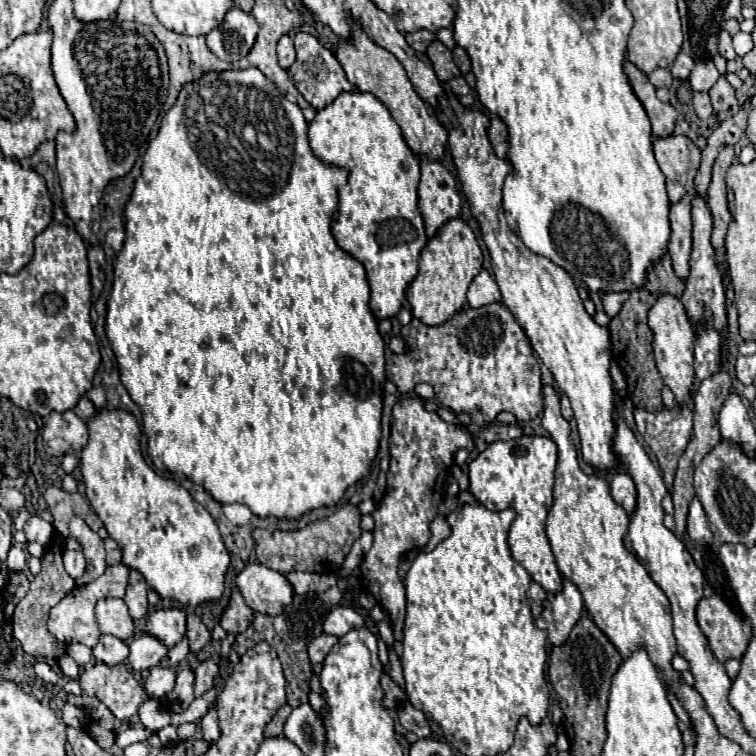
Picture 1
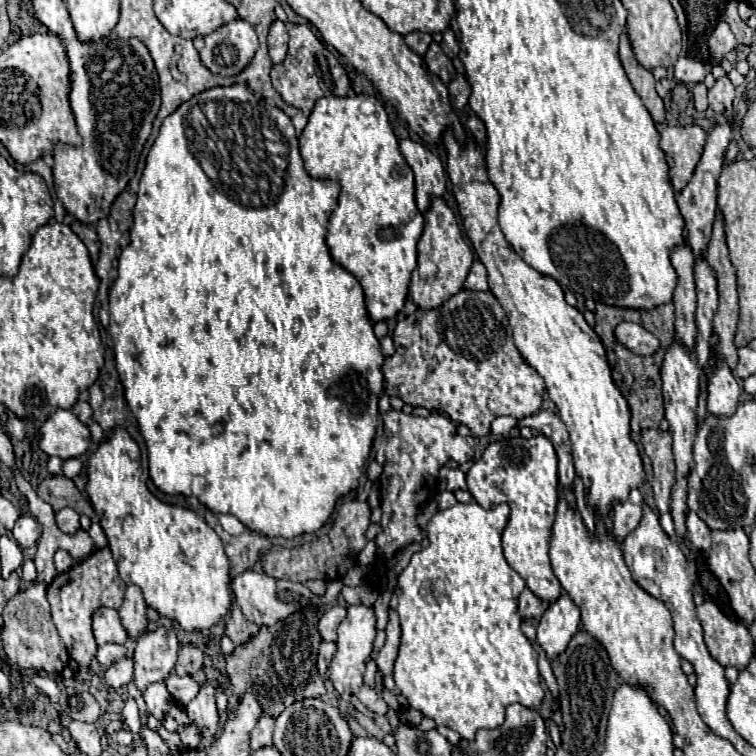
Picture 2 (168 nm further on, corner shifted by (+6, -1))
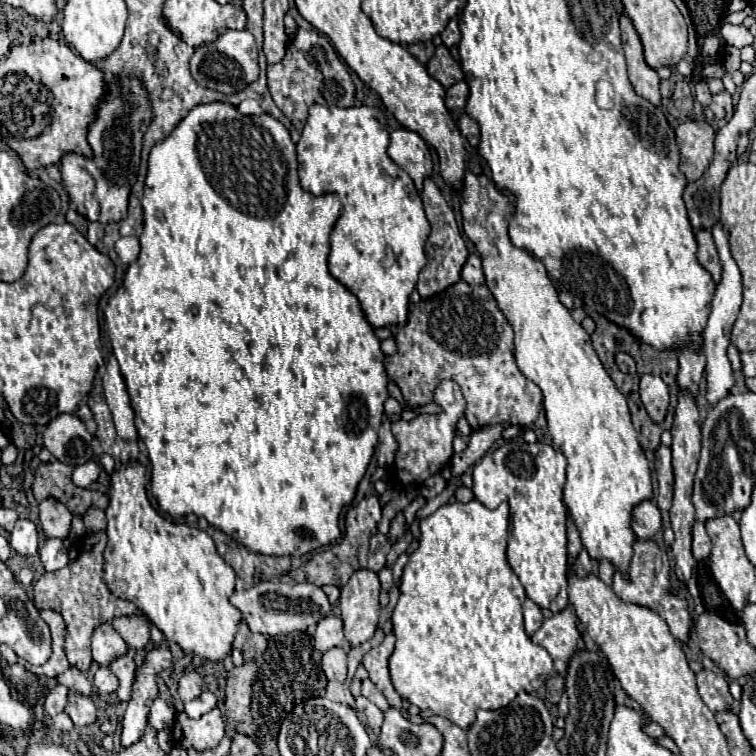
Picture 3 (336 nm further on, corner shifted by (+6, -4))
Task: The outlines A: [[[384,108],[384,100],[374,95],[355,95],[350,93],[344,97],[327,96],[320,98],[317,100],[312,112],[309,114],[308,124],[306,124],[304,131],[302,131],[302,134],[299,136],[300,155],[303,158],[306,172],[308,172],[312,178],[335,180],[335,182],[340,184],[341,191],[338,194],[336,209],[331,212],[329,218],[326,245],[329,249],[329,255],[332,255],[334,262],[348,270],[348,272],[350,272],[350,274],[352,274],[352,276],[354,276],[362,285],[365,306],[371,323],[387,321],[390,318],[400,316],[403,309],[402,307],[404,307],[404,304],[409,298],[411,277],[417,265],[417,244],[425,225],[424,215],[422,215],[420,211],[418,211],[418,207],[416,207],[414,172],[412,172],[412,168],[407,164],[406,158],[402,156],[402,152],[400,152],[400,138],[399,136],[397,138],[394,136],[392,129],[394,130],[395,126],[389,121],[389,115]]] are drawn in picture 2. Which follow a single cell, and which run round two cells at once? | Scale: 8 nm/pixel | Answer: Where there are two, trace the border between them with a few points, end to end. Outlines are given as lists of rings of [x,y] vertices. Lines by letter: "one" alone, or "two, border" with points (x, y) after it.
A: one

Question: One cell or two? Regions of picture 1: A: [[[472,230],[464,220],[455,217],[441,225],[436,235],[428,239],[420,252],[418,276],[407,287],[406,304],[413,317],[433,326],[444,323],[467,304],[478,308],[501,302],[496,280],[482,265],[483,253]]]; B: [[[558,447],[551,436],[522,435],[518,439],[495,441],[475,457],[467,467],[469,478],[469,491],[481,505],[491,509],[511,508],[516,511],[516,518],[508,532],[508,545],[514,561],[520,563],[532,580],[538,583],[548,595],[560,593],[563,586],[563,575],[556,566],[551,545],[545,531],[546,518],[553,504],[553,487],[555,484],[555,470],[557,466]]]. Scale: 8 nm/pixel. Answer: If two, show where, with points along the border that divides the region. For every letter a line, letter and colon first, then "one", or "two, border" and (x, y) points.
A: two, border (483, 267), (469, 282), (466, 291), (467, 303)
B: one

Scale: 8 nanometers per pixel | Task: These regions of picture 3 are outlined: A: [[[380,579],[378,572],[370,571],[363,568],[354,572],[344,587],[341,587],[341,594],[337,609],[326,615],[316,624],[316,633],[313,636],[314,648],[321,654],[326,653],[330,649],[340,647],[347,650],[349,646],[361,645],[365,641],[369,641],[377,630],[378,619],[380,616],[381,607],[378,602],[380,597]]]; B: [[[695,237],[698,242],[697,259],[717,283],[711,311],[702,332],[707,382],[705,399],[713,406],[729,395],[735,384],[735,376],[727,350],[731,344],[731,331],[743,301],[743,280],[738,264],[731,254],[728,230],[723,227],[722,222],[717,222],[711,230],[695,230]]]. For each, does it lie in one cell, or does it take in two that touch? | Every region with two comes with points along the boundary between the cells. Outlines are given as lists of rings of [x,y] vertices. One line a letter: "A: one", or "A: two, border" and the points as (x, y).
A: two, border (339, 612), (343, 623), (343, 633), (349, 645)
B: two, border (711, 230), (710, 232), (721, 264), (721, 275), (717, 284)

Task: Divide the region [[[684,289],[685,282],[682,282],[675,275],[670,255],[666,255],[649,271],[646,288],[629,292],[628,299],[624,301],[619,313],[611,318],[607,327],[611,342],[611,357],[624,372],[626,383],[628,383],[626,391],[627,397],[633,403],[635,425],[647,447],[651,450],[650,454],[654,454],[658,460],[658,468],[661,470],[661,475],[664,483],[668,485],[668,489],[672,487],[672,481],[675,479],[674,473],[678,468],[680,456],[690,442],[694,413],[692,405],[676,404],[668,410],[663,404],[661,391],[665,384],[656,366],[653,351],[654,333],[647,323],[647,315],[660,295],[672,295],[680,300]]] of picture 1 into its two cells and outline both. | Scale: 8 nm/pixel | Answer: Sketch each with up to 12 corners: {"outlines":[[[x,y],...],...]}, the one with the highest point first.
{"outlines":[[[670,255],[629,292],[607,327],[635,409],[665,408],[647,315],[685,282]],[[692,405],[633,409],[636,427],[672,487],[693,430]]]}

